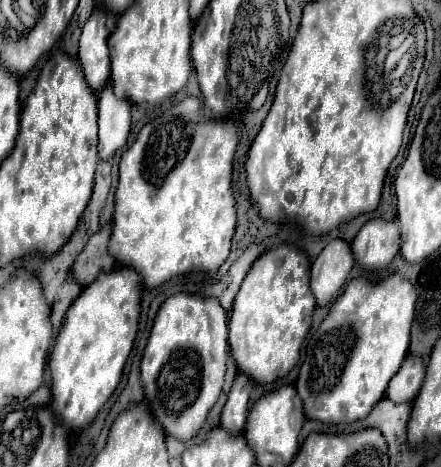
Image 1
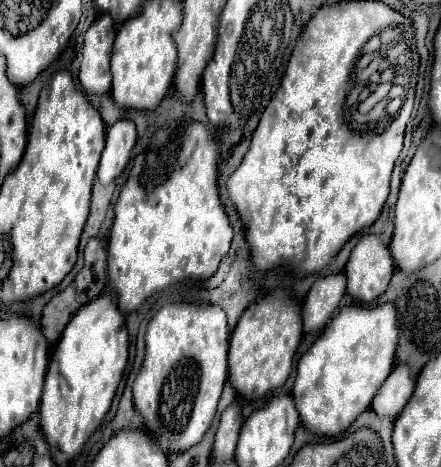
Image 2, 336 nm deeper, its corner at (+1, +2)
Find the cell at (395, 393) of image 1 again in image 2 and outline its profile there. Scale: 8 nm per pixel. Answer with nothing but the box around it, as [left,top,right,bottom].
[371,366,415,418]

